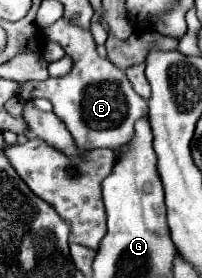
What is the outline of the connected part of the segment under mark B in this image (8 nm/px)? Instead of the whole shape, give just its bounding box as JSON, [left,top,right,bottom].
[19,18,148,150]

